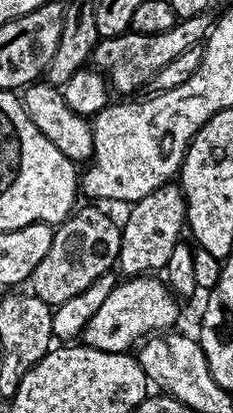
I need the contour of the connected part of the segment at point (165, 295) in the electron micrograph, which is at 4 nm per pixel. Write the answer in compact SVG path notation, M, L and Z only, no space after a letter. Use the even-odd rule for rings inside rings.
M145 273L117 282L115 289L102 301L98 313L84 326L83 342L103 351L131 352L145 337L175 328L178 300L163 278Z

